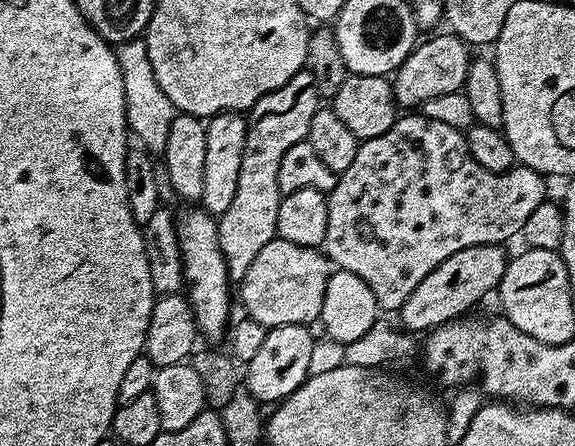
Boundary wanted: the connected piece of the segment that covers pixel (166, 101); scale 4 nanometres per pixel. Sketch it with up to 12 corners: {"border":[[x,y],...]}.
{"border":[[142,38],[116,46],[128,130],[161,155],[175,114]]}

